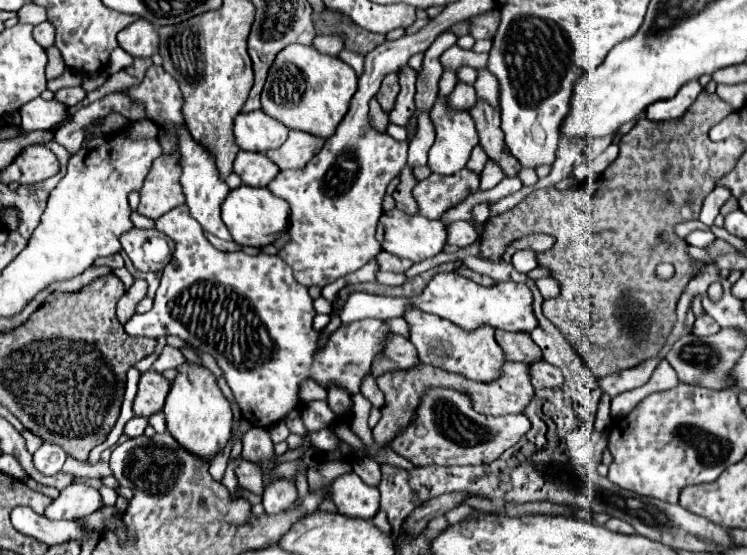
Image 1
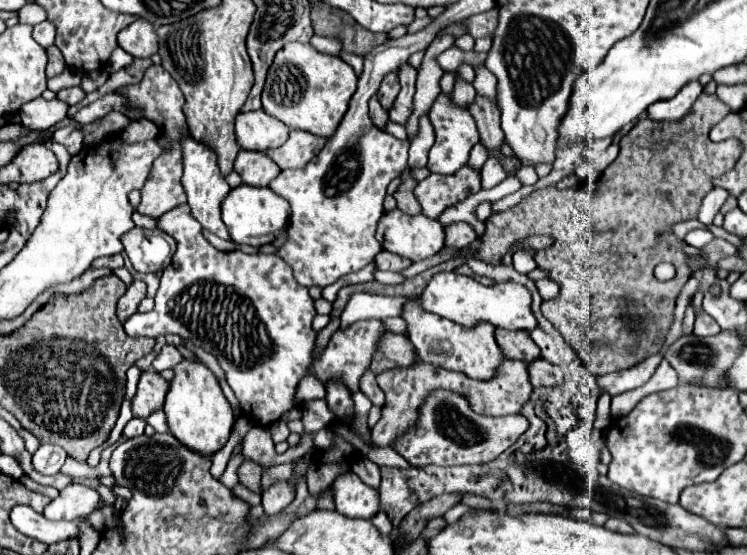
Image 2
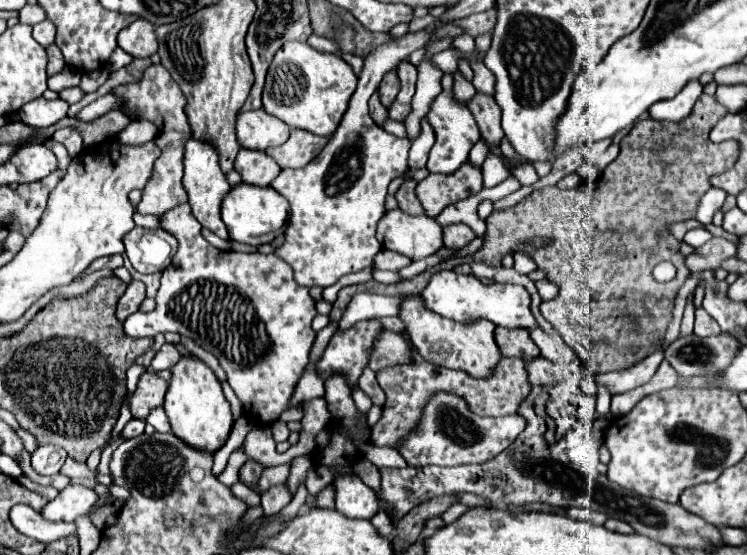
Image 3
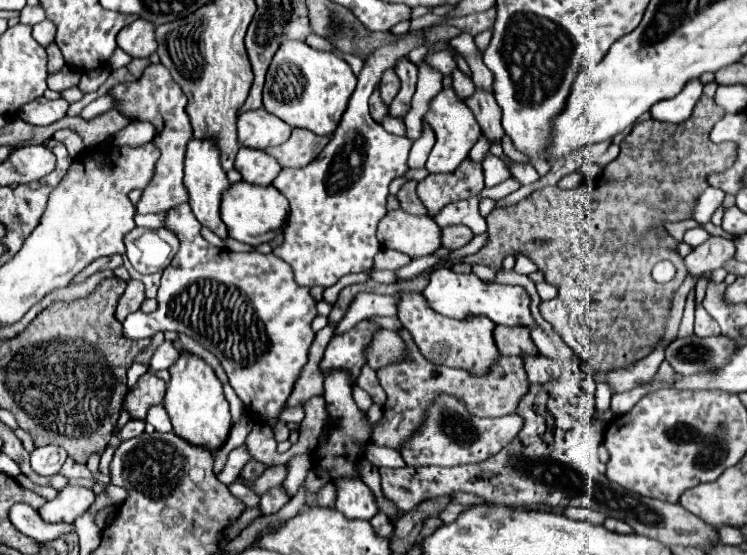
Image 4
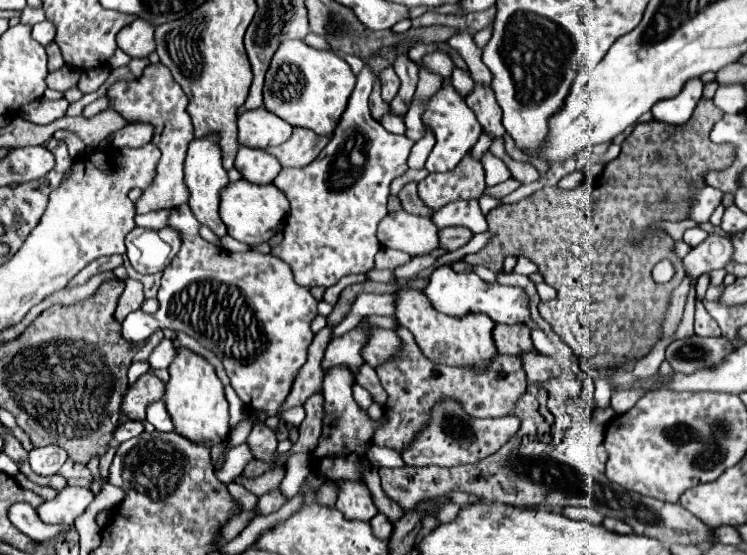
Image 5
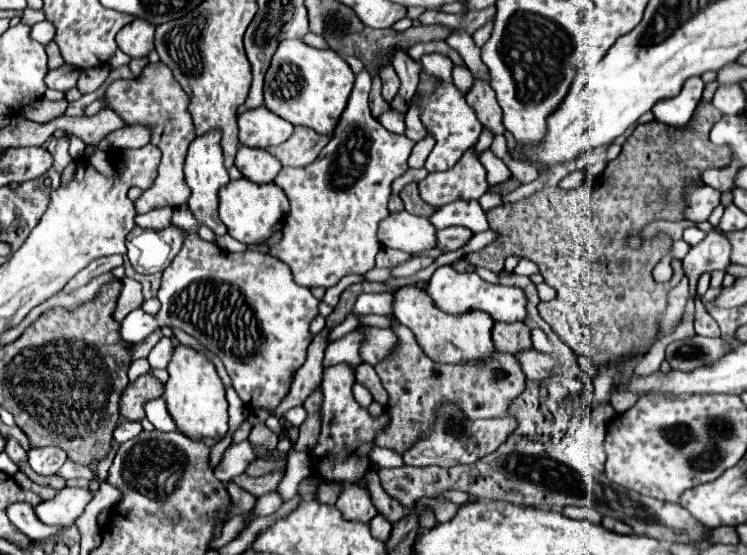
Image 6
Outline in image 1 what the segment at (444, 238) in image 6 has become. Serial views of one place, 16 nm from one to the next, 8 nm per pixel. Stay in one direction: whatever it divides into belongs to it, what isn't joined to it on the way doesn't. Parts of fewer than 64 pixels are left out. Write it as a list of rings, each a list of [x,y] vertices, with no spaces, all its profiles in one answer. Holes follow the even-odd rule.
[[[458,220],[458,222],[448,224],[448,244],[464,248],[464,246],[476,242],[478,236],[480,234],[478,234],[476,226],[472,222],[468,222],[468,220]]]

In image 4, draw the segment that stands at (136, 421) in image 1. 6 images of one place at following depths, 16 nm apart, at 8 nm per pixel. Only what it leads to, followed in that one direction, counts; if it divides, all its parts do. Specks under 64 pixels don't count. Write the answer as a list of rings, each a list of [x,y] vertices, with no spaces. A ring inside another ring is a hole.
[[[130,420],[120,432],[118,432],[118,440],[128,440],[134,436],[140,436],[144,432],[144,420]]]

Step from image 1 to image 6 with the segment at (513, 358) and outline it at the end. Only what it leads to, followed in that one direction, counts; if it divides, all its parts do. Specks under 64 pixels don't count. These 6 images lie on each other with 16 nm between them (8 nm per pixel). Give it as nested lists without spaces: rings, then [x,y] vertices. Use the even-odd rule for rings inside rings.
[[[496,322],[492,328],[492,340],[498,352],[518,354],[522,350],[532,348],[530,340],[530,326],[528,324],[502,324]]]

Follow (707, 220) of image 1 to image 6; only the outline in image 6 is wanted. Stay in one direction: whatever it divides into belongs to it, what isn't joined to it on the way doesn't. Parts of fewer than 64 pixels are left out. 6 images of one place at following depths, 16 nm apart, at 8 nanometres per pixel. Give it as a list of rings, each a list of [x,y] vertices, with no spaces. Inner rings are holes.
[[[694,182],[688,184],[688,196],[686,196],[686,218],[696,223],[704,222],[710,218],[712,210],[720,204],[722,192],[710,186],[696,186]]]

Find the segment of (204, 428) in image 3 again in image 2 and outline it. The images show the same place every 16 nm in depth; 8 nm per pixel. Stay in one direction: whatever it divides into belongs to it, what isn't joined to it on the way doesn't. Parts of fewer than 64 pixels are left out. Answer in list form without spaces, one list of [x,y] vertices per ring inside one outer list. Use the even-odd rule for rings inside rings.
[[[184,360],[174,368],[176,376],[170,382],[170,390],[164,402],[164,414],[168,420],[170,434],[184,446],[202,456],[214,456],[222,450],[230,438],[234,414],[230,402],[224,398],[216,376],[200,362]]]

